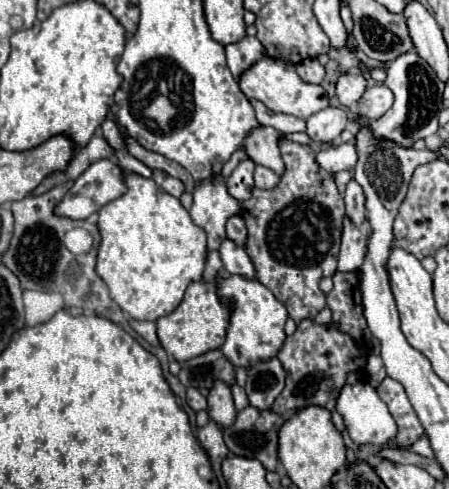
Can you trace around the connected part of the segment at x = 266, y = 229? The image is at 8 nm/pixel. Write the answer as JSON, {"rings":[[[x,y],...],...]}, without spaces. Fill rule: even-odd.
{"rings":[[[289,139],[279,141],[281,159],[285,163],[285,173],[279,185],[273,191],[261,191],[261,195],[253,195],[251,199],[243,201],[241,217],[247,223],[247,255],[255,263],[257,281],[263,283],[287,309],[289,317],[299,323],[301,319],[315,319],[315,315],[325,307],[325,293],[319,289],[319,281],[329,277],[337,269],[337,255],[341,247],[341,233],[343,233],[343,219],[345,219],[345,201],[343,195],[337,191],[333,175],[317,165],[315,147],[293,143]],[[257,197],[267,197],[271,207],[261,211],[255,207]]]}

